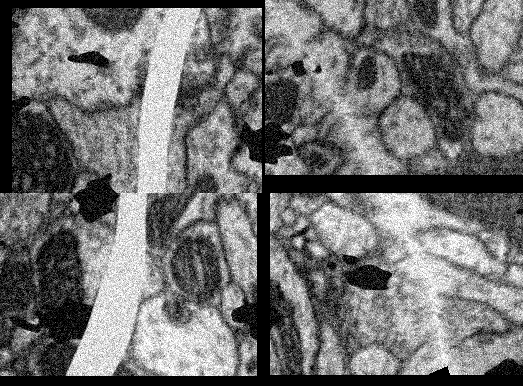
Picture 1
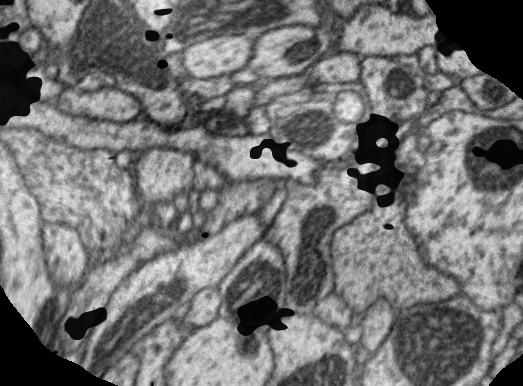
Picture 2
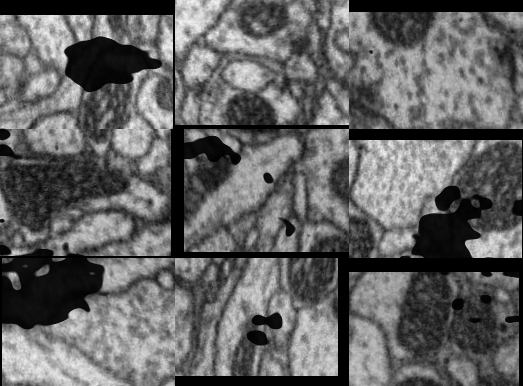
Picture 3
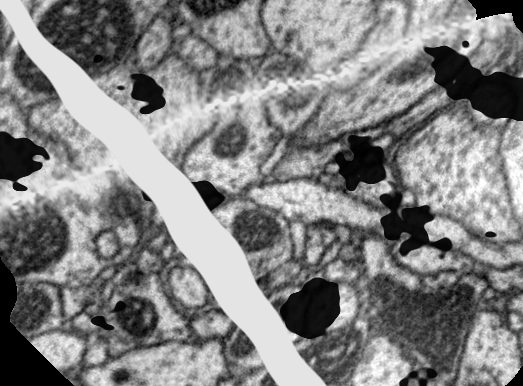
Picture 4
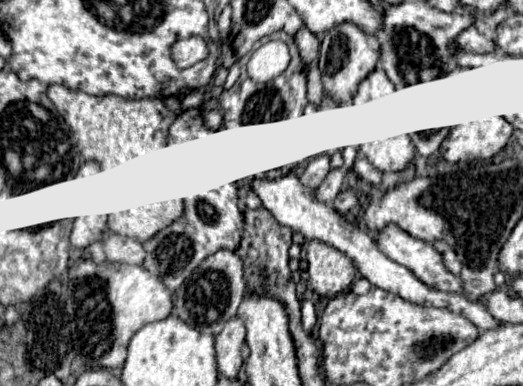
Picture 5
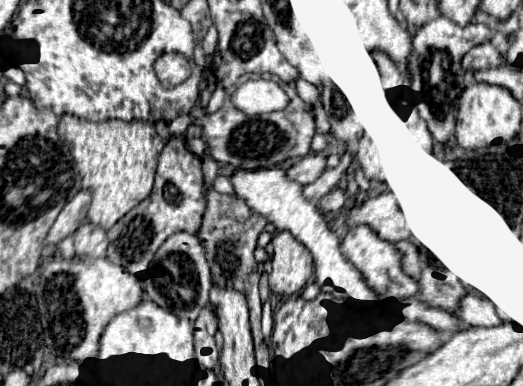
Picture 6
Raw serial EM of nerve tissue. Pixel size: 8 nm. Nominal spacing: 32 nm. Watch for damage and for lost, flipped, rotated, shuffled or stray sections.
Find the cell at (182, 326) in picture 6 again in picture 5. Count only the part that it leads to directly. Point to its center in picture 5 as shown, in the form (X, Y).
(171, 371)

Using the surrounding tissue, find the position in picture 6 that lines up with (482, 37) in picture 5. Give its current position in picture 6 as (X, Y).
(495, 48)

